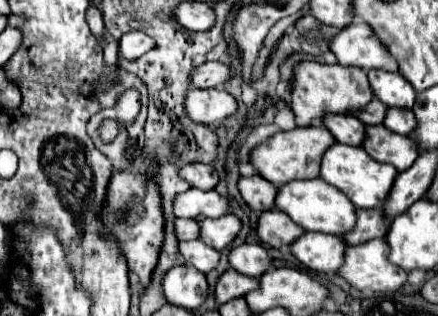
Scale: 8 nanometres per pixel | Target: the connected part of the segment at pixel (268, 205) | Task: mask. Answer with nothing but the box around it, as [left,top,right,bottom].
[238,176,278,212]

